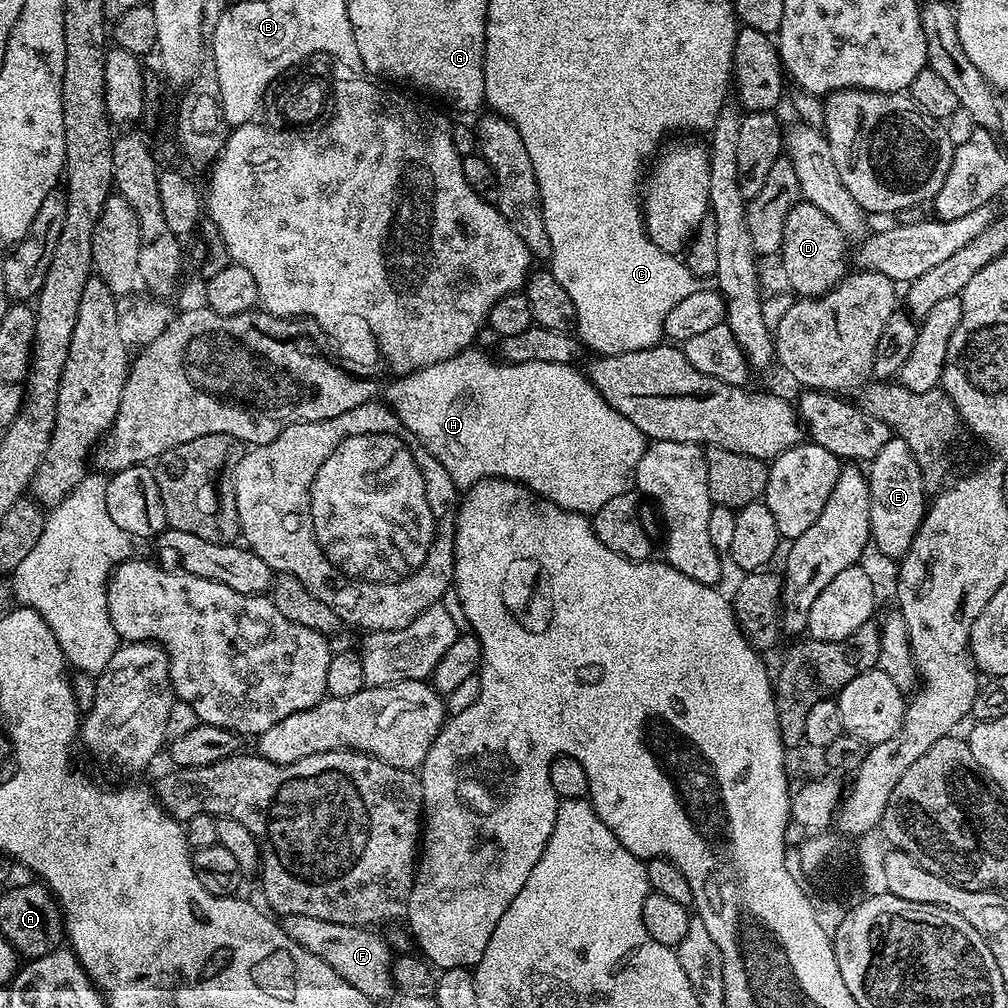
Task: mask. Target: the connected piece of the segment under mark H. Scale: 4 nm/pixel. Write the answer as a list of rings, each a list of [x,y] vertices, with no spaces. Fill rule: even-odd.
[[[465,350],[442,362],[421,368],[418,372],[401,375],[385,392],[384,389],[382,392],[388,407],[400,420],[401,429],[409,437],[411,437],[410,435],[417,436],[421,446],[425,448],[423,451],[429,456],[438,458],[438,462],[442,462],[442,466],[446,466],[446,471],[450,474],[450,478],[454,478],[457,489],[470,489],[479,480],[515,480],[516,483],[532,489],[537,497],[549,500],[551,504],[556,504],[560,508],[571,512],[594,514],[602,506],[606,506],[606,502],[610,502],[610,498],[618,498],[618,494],[629,491],[633,487],[634,473],[644,453],[646,437],[642,434],[642,430],[638,430],[638,426],[634,426],[634,422],[630,422],[630,418],[618,414],[618,410],[614,410],[614,406],[610,406],[610,402],[606,402],[606,398],[602,398],[602,394],[598,394],[598,390],[587,375],[581,369],[579,372],[579,367],[570,364],[555,364],[554,362],[509,364],[501,362],[499,359],[496,359],[497,361],[491,360],[484,352],[472,351]]]

